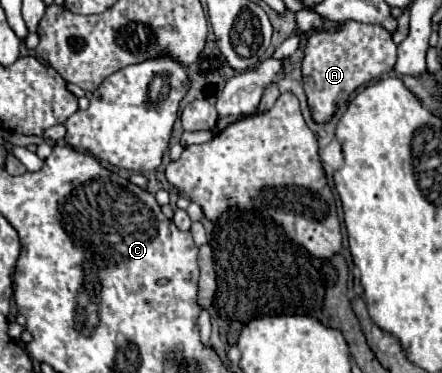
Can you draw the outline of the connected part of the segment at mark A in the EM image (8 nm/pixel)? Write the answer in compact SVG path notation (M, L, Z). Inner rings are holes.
M345 21L335 31L311 31L303 53L303 89L307 95L311 117L317 123L331 121L335 111L347 103L349 95L357 87L373 81L377 75L391 71L397 59L391 33L383 25L365 25L359 21Z

